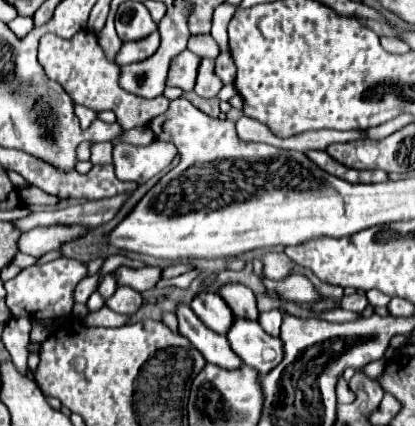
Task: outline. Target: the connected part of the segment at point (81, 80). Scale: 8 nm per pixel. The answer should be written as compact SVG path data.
M78 31L72 39L62 39L58 35L46 33L40 39L38 63L42 63L46 77L62 85L74 103L82 103L84 107L94 109L94 111L104 111L104 109L114 111L118 117L116 123L124 131L148 125L152 117L162 115L170 105L170 101L164 95L156 99L142 99L142 97L126 93L118 85L118 67L106 59L102 47L98 47L96 33L92 31Z

